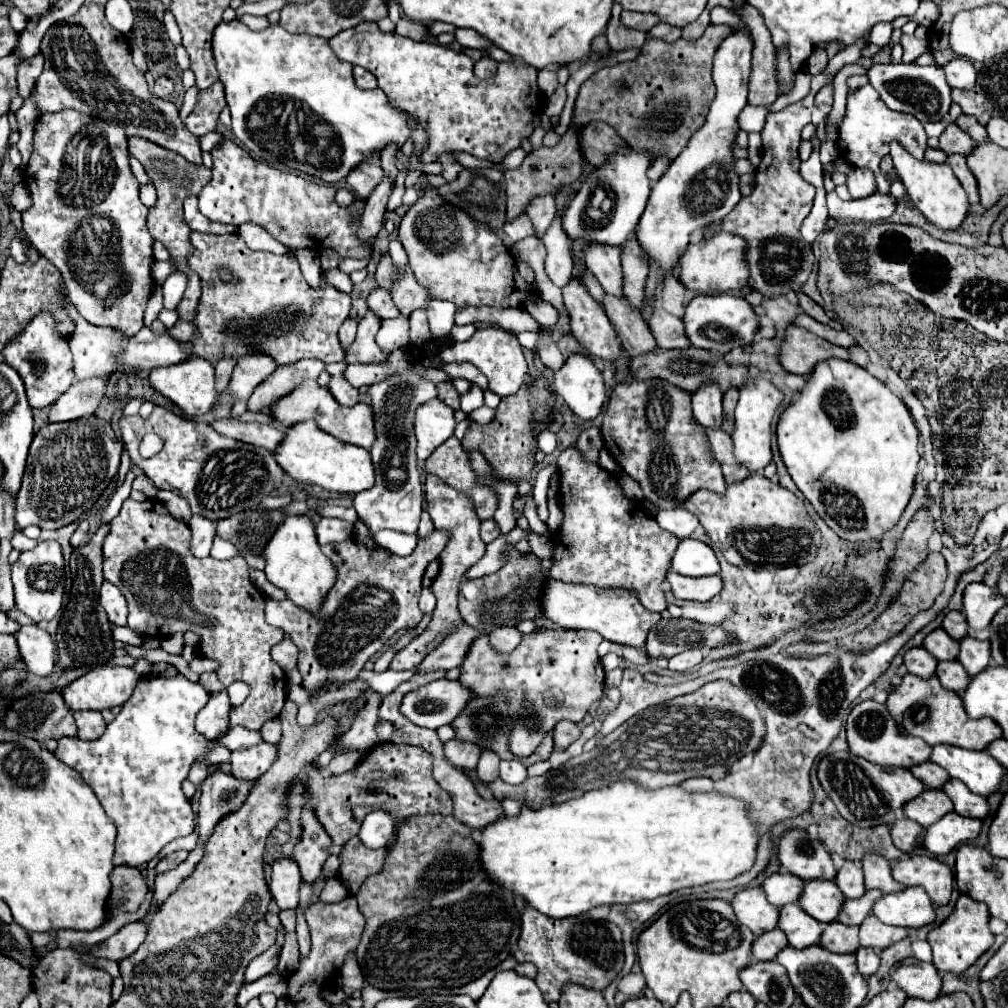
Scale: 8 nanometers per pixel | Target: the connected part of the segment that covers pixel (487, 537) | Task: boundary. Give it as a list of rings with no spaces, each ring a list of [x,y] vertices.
[[[487,519],[487,521],[481,523],[481,539],[483,539],[483,543],[495,541],[499,535],[501,535],[501,529],[493,519]]]

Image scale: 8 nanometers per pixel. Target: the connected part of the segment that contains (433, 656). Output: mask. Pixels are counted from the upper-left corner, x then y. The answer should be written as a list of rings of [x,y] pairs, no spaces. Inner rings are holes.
[[[465,625],[461,631],[449,635],[447,639],[443,639],[419,665],[417,665],[417,673],[421,671],[437,671],[437,669],[453,669],[461,665],[463,655],[467,653],[471,641],[479,635],[477,629]]]

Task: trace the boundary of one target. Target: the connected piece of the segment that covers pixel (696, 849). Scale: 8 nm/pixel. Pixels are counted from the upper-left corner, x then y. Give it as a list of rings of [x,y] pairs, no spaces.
[[[617,781],[609,787],[585,791],[581,797],[565,803],[541,809],[521,805],[519,815],[505,815],[483,827],[479,861],[491,881],[511,889],[543,915],[563,919],[599,905],[655,899],[683,887],[733,879],[753,865],[755,847],[757,831],[739,799],[719,793],[689,793],[679,787],[649,791],[629,781]]]

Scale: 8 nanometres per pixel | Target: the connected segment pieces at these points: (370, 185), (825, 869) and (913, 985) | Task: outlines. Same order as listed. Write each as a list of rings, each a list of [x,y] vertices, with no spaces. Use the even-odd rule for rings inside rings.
[[[377,153],[377,155],[371,155],[369,159],[365,159],[365,163],[361,167],[353,169],[347,175],[347,183],[349,183],[351,191],[359,199],[365,201],[381,177],[383,177],[383,169],[381,169],[381,161],[379,161],[379,153]]]
[[[787,829],[781,835],[779,847],[777,847],[777,859],[789,873],[793,873],[805,881],[807,879],[833,879],[837,873],[823,843],[819,839],[811,839],[811,835],[805,829]]]
[[[897,963],[889,975],[909,997],[931,1001],[941,993],[941,975],[931,963]]]

